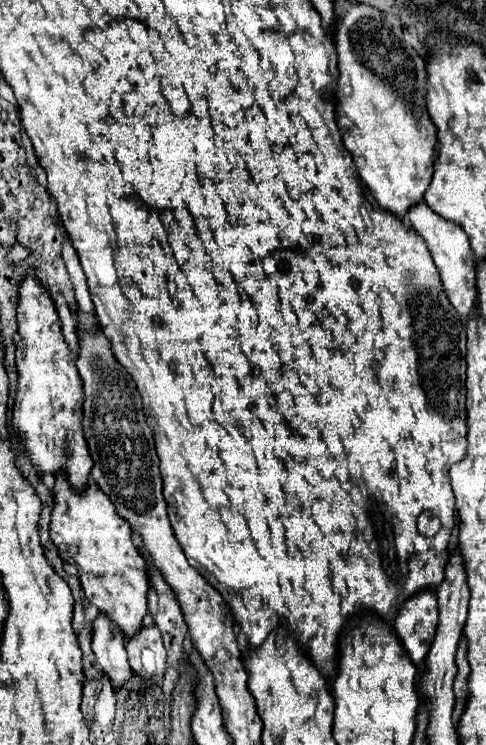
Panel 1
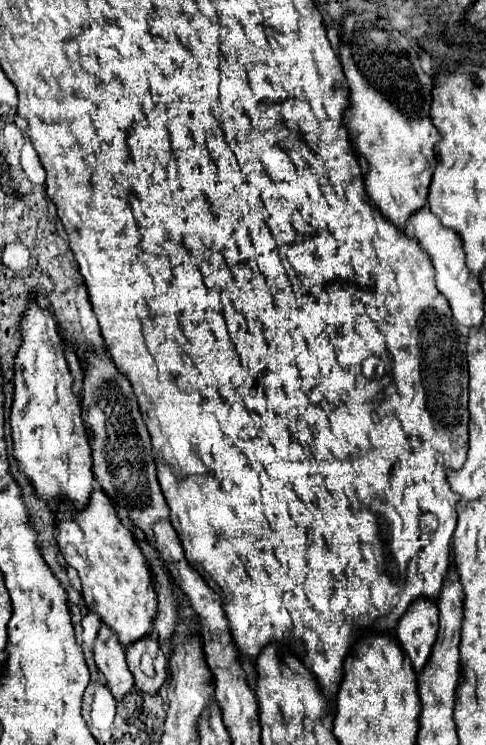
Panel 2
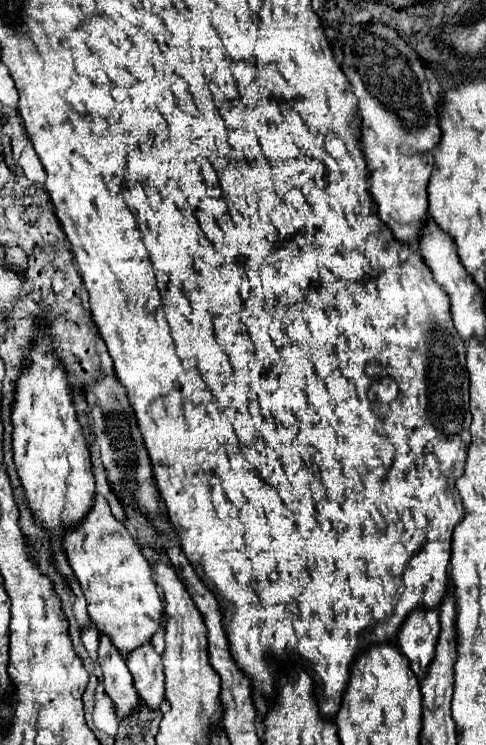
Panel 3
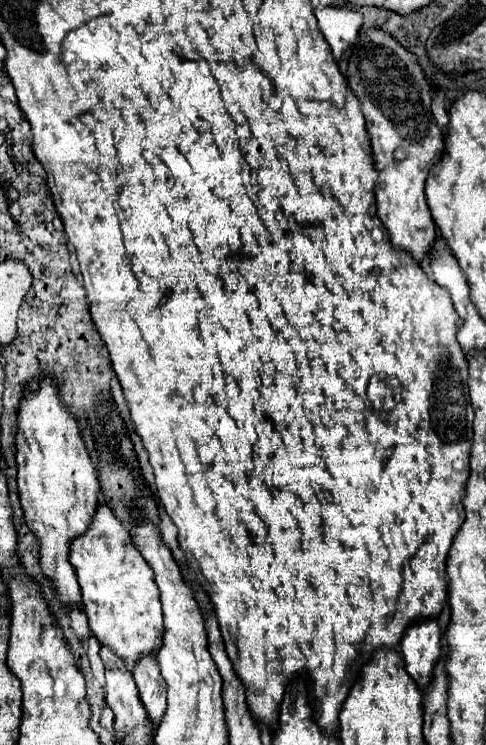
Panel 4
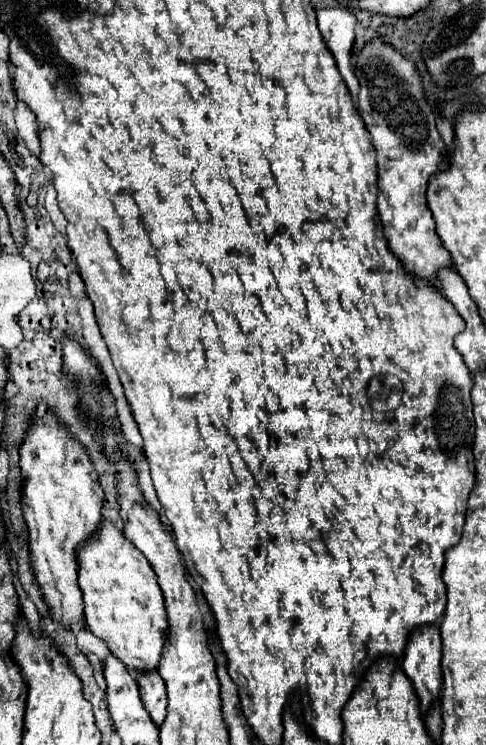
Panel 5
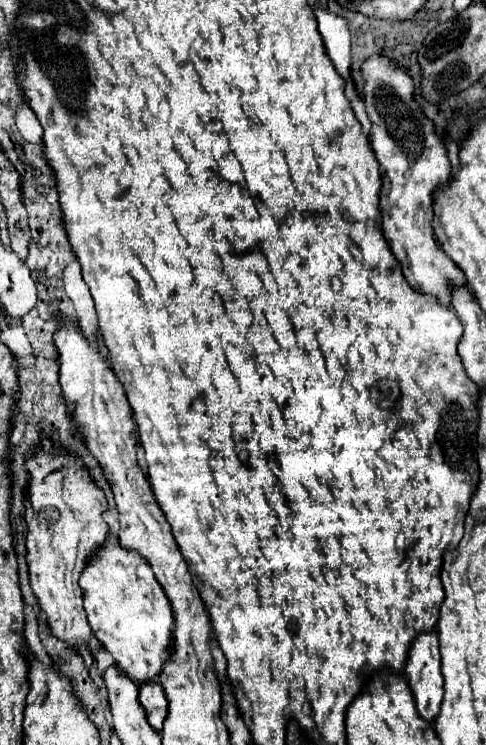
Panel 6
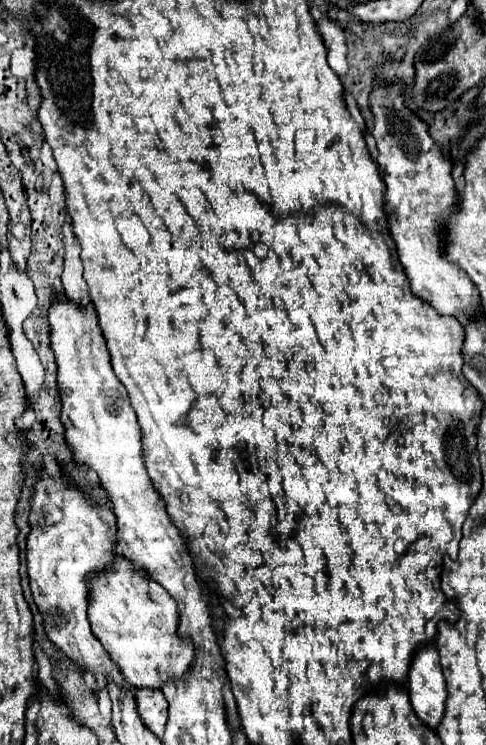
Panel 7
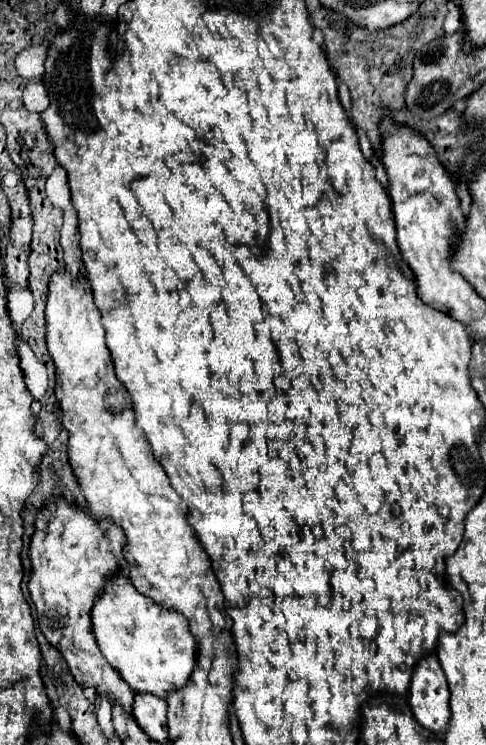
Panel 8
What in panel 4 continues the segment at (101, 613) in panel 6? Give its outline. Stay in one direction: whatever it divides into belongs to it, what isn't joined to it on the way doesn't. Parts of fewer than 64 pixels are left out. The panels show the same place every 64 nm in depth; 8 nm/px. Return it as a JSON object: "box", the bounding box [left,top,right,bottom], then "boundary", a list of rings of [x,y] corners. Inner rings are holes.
{"box":[68,500,166,726],"boundary":[[[100,500],[88,530],[76,536],[68,548],[70,564],[82,588],[88,624],[96,638],[110,646],[126,664],[134,664],[142,654],[150,654],[164,636],[160,590],[154,582],[152,568],[134,546],[130,532],[104,500]],[[144,656],[144,660],[138,660],[132,670],[132,676],[140,690],[140,700],[148,716],[158,726],[166,710],[166,696],[164,696],[164,678],[160,676],[156,656]]]}

